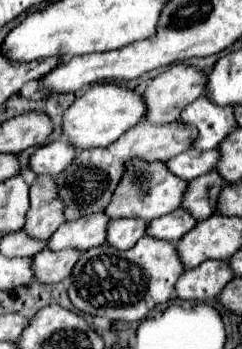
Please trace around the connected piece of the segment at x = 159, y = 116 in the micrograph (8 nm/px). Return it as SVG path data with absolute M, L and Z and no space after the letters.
M174 64L150 82L144 92L150 122L174 122L180 112L204 94L206 72L188 64Z

